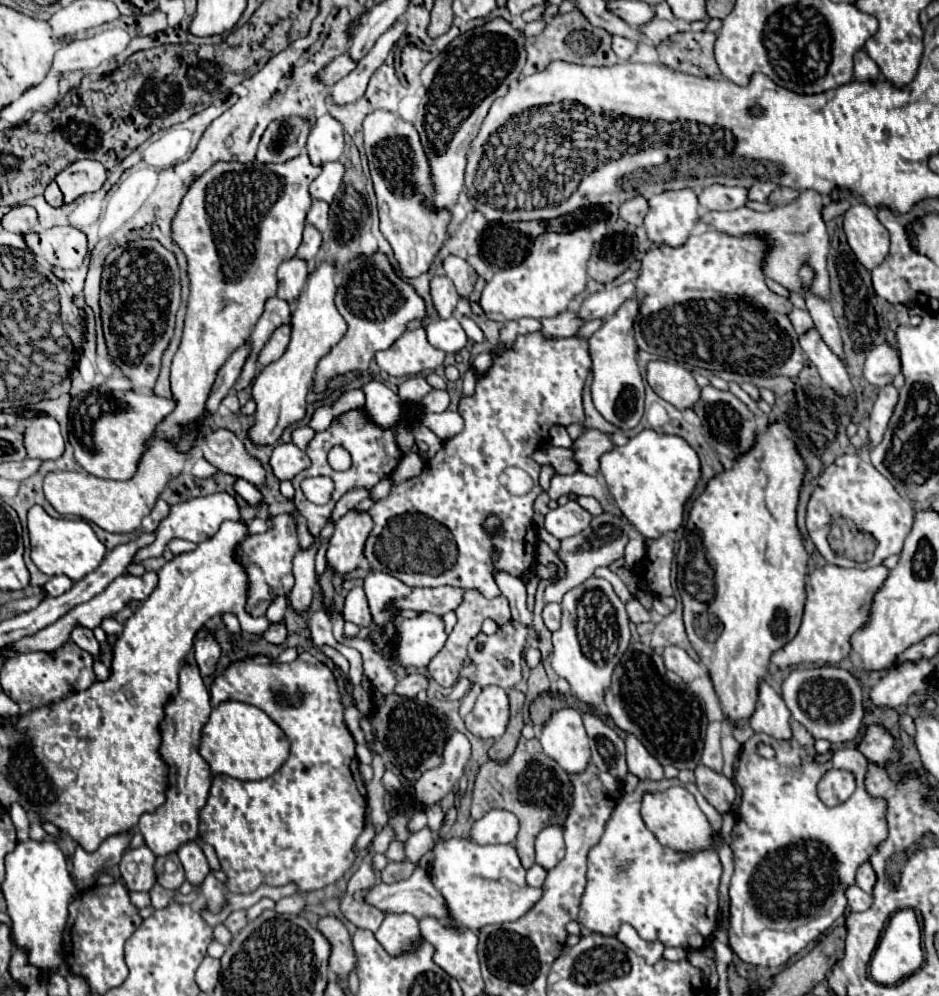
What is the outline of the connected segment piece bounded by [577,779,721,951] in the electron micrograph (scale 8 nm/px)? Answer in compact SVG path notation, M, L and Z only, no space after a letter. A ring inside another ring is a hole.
M643 779L633 793L623 795L611 819L607 821L601 841L589 851L587 887L581 899L579 923L589 931L601 935L617 935L621 923L629 923L645 941L659 939L665 947L683 947L695 951L711 937L717 927L717 889L721 879L721 861L715 851L701 851L699 855L675 853L663 847L655 835L645 827L639 807L645 791L665 791L681 785L693 793L701 811L715 829L721 829L721 815L697 791L695 783L681 783L679 779L651 781Z

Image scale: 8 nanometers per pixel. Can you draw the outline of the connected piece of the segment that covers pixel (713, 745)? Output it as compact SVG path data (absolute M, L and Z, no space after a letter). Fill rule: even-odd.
M711 721L705 735L705 749L703 749L703 765L711 767L713 771L721 771L721 723Z

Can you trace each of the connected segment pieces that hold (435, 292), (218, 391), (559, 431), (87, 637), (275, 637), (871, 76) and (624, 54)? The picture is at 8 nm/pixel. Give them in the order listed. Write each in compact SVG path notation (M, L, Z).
M435 275L431 279L431 295L441 319L447 319L455 313L459 293L455 291L455 285L451 283L451 279L447 279L447 275Z
M247 341L243 347L239 347L227 361L225 365L219 369L217 373L217 379L215 379L215 385L213 385L213 391L209 395L209 401L207 401L207 411L213 415L221 403L221 399L233 389L233 385L237 383L239 375L241 375L241 369L247 361L251 353L251 343Z
M557 425L557 427L551 427L549 431L550 444L556 447L569 448L572 446L573 441L569 435L567 435L567 429Z
M75 627L75 631L71 631L71 641L75 641L81 649L89 651L91 655L99 657L99 643L93 637L93 631L87 627Z
M271 623L269 629L267 629L265 633L261 633L261 637L263 637L265 641L273 643L273 645L279 645L279 643L285 641L285 637L287 637L287 629L285 629L283 623Z
M863 49L855 53L855 79L857 81L877 81L879 79L877 63Z
M619 35L613 37L613 51L619 57L619 61L627 61L637 49L637 43L633 39L623 39Z

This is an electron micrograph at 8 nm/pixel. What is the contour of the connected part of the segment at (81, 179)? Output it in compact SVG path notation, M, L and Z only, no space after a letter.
M89 159L71 163L71 167L63 169L55 177L59 189L63 191L65 203L71 203L85 193L99 191L105 179L107 179L105 167L99 161L89 161Z

